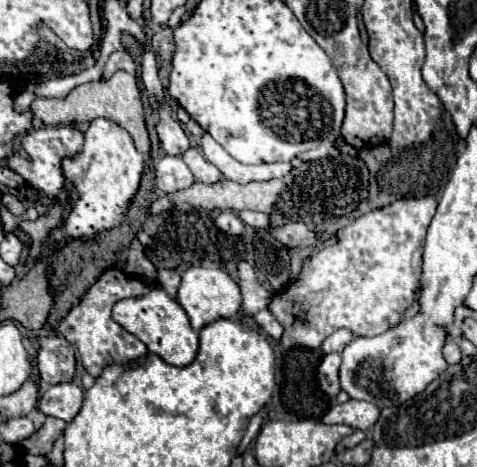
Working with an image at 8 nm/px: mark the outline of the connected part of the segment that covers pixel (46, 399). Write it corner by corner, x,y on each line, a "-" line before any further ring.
61,382
43,392
37,410
45,416
61,418
67,424
79,414
83,404
83,390
73,382

